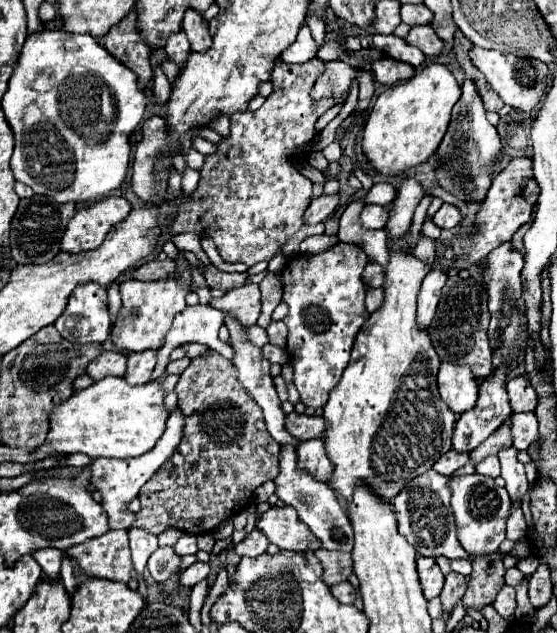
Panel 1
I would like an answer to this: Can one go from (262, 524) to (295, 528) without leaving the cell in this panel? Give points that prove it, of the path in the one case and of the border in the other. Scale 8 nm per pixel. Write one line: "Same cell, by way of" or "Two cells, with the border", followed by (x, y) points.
Same cell, by way of (279, 522)

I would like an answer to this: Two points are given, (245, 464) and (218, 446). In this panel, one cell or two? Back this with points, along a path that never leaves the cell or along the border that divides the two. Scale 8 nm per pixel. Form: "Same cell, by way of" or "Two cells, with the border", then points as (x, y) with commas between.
Same cell, by way of (229, 453)

